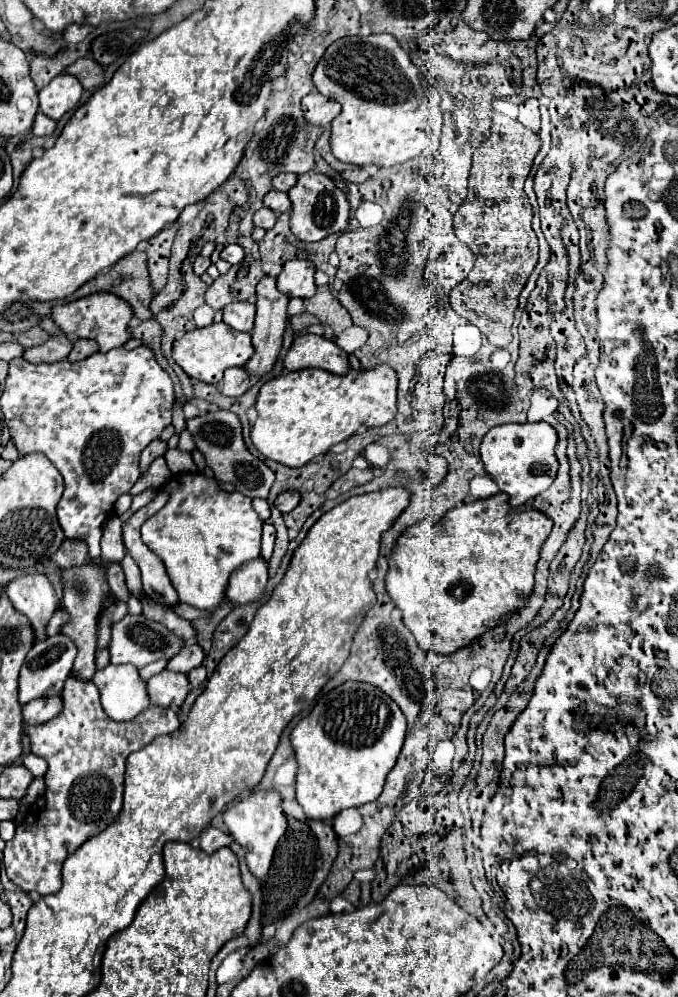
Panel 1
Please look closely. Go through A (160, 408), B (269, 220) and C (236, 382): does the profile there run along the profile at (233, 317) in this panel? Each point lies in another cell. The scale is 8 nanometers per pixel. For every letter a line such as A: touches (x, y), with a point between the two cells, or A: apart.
A: apart
B: apart
C: apart

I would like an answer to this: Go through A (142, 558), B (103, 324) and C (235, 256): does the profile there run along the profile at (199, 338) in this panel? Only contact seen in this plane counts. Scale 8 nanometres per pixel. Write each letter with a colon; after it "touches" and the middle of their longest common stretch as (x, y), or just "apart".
A: apart
B: apart
C: apart

